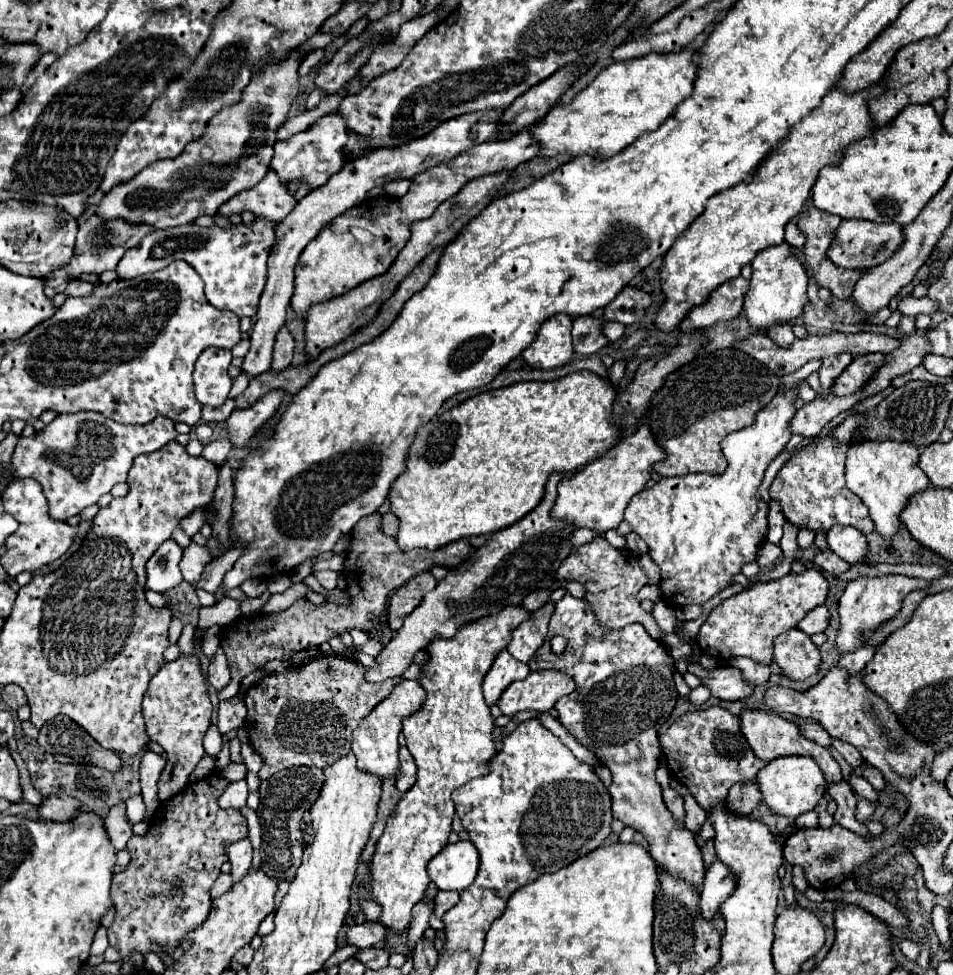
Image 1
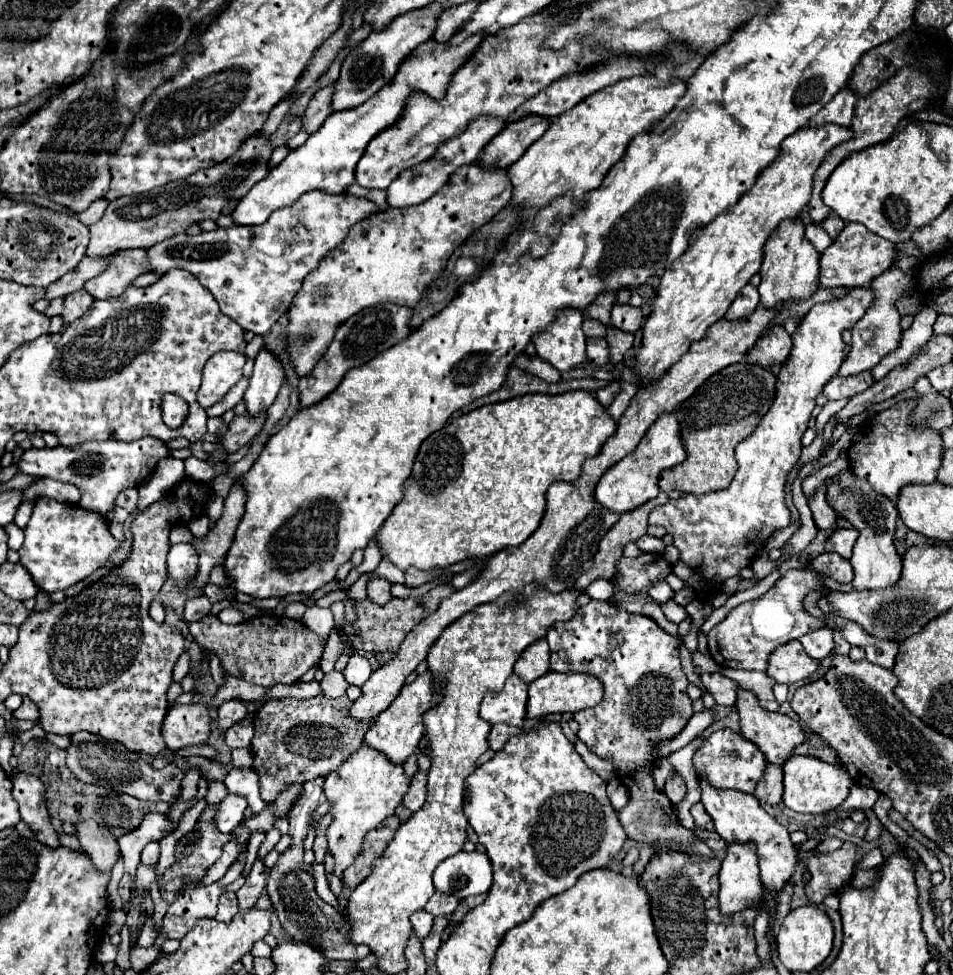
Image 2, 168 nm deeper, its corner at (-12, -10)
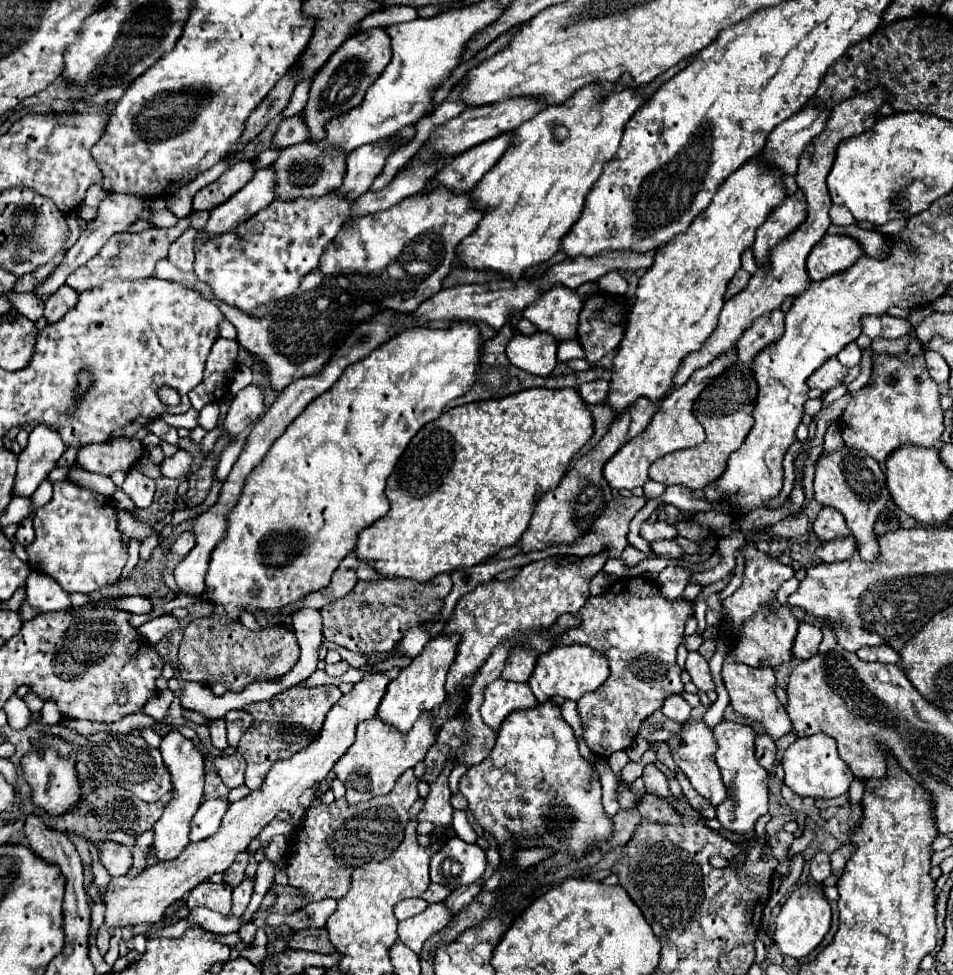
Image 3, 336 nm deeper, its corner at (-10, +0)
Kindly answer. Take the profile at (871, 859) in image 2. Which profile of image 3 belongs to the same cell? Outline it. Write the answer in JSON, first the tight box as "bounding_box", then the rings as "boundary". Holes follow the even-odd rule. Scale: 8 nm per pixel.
{"bounding_box":[774,874,838,958],"boundary":[[[831,874],[822,884],[818,886],[808,886],[802,884],[798,888],[794,888],[794,892],[790,894],[790,898],[786,900],[786,904],[782,906],[778,918],[776,918],[776,932],[774,932],[774,942],[780,948],[780,952],[784,956],[794,956],[794,958],[804,958],[808,956],[824,938],[824,934],[830,928],[830,918],[832,918],[832,908],[830,902],[824,896],[824,887],[835,885],[838,878]]]}

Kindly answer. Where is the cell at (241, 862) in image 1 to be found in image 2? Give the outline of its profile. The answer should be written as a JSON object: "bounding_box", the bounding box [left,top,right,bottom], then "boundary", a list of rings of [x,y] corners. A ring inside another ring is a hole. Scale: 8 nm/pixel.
{"bounding_box":[236,858,266,910],"boundary":[[[256,858],[254,864],[252,864],[250,874],[246,876],[244,886],[236,892],[238,894],[240,910],[246,910],[246,908],[250,908],[250,906],[256,904],[256,900],[258,900],[264,884],[266,884],[266,878],[264,878],[264,862],[260,858]]]}

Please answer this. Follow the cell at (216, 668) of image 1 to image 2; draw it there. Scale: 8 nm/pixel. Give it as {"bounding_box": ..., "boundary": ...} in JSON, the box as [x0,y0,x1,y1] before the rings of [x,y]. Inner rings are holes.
{"bounding_box":[218,698,246,730],"boundary":[[[232,698],[220,704],[218,708],[218,726],[222,730],[228,730],[230,726],[234,726],[236,722],[240,722],[246,716],[246,704],[240,698]]]}

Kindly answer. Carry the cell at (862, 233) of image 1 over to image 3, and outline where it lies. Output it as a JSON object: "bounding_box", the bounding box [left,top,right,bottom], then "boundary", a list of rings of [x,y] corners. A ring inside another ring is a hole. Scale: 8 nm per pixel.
{"bounding_box":[808,234,864,280],"boundary":[[[826,234],[808,254],[808,278],[822,280],[832,276],[834,272],[842,272],[850,268],[862,254],[864,252],[854,238]]]}

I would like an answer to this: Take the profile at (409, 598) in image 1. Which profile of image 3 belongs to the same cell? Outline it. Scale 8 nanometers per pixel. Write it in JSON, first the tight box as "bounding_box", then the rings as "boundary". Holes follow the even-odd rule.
{"bounding_box":[320,574,452,656],"boundary":[[[448,574],[416,586],[412,586],[410,580],[360,580],[350,594],[320,610],[322,634],[328,642],[364,656],[392,652],[402,636],[414,628],[414,624],[422,624],[424,620],[434,620],[434,616],[438,616],[450,588],[452,580]]]}

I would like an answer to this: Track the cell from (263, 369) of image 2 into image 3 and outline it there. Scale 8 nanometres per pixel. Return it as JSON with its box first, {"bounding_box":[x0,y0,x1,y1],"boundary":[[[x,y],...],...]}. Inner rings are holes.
{"bounding_box":[222,384,264,436],"boundary":[[[254,384],[246,386],[230,404],[230,410],[222,422],[222,434],[228,436],[238,436],[244,432],[260,414],[264,412],[264,400],[262,400],[262,390]]]}

